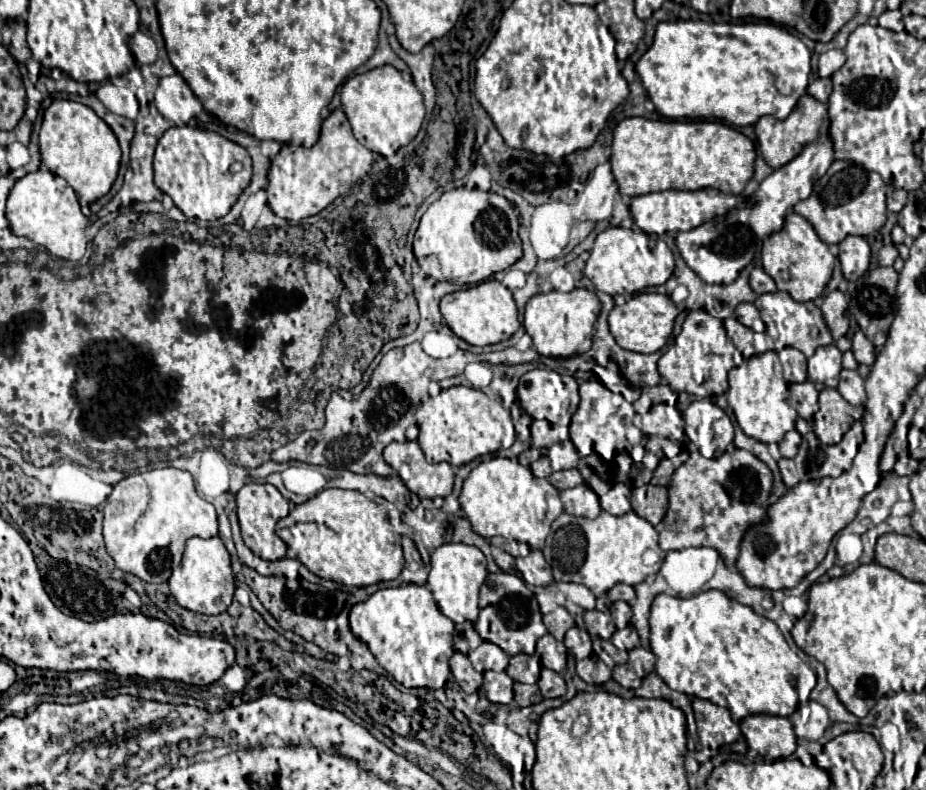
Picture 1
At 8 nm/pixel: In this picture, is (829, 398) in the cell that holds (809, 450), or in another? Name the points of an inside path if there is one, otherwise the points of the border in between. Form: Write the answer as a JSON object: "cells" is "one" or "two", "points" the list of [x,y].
{"cells":"two","points":[[812,430],[823,444],[837,445],[853,427],[853,424],[857,422]]}

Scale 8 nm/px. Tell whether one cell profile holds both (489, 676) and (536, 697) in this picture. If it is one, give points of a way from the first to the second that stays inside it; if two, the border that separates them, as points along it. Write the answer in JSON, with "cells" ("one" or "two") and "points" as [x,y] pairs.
{"cells":"two","points":[[513,705],[513,686],[515,682]]}

